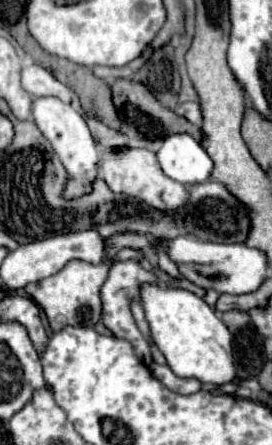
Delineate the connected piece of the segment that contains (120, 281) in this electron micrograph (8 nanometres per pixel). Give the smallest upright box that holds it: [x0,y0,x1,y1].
[101,261,159,365]

